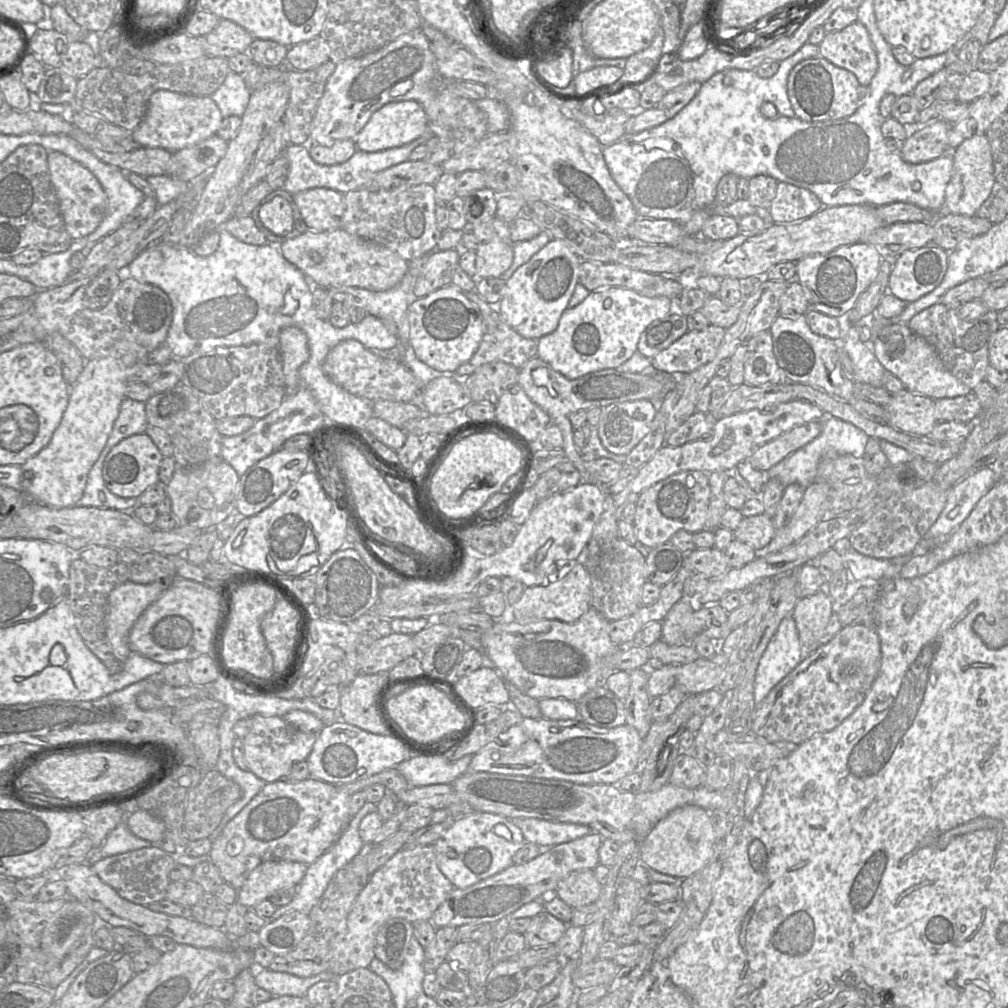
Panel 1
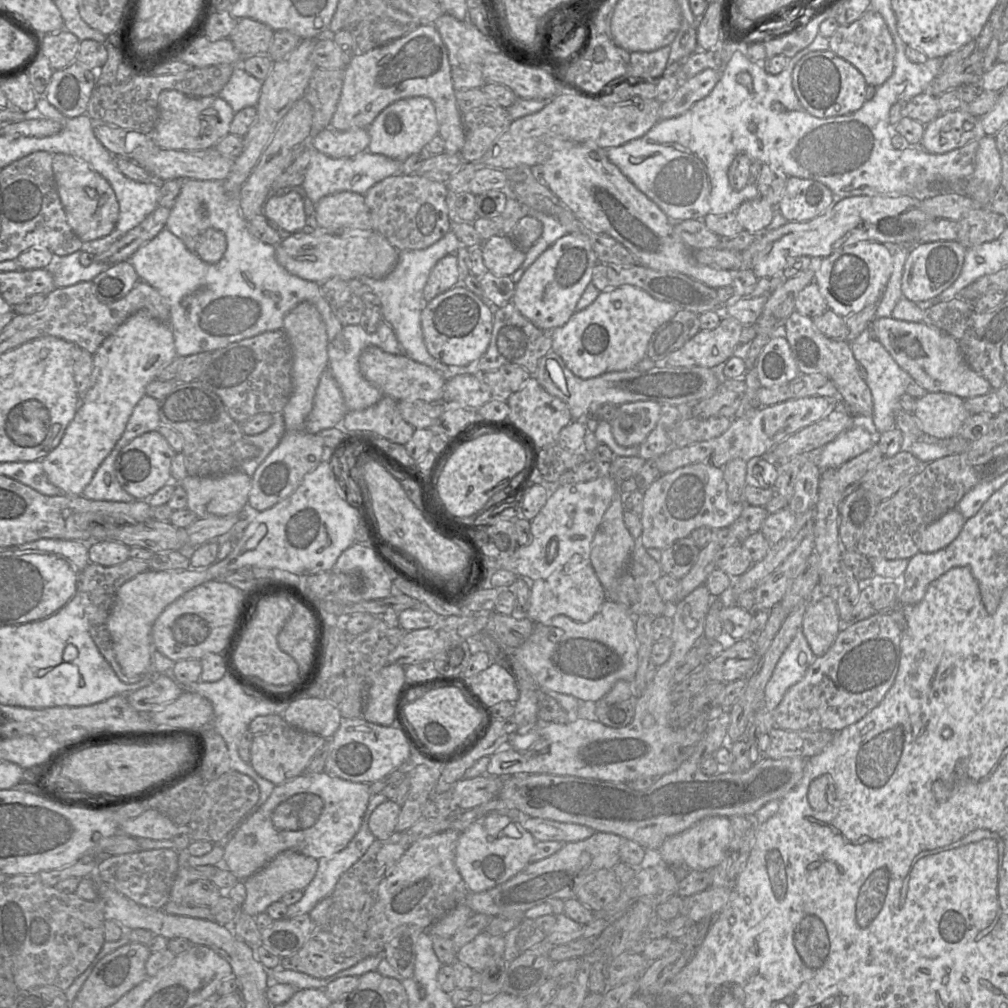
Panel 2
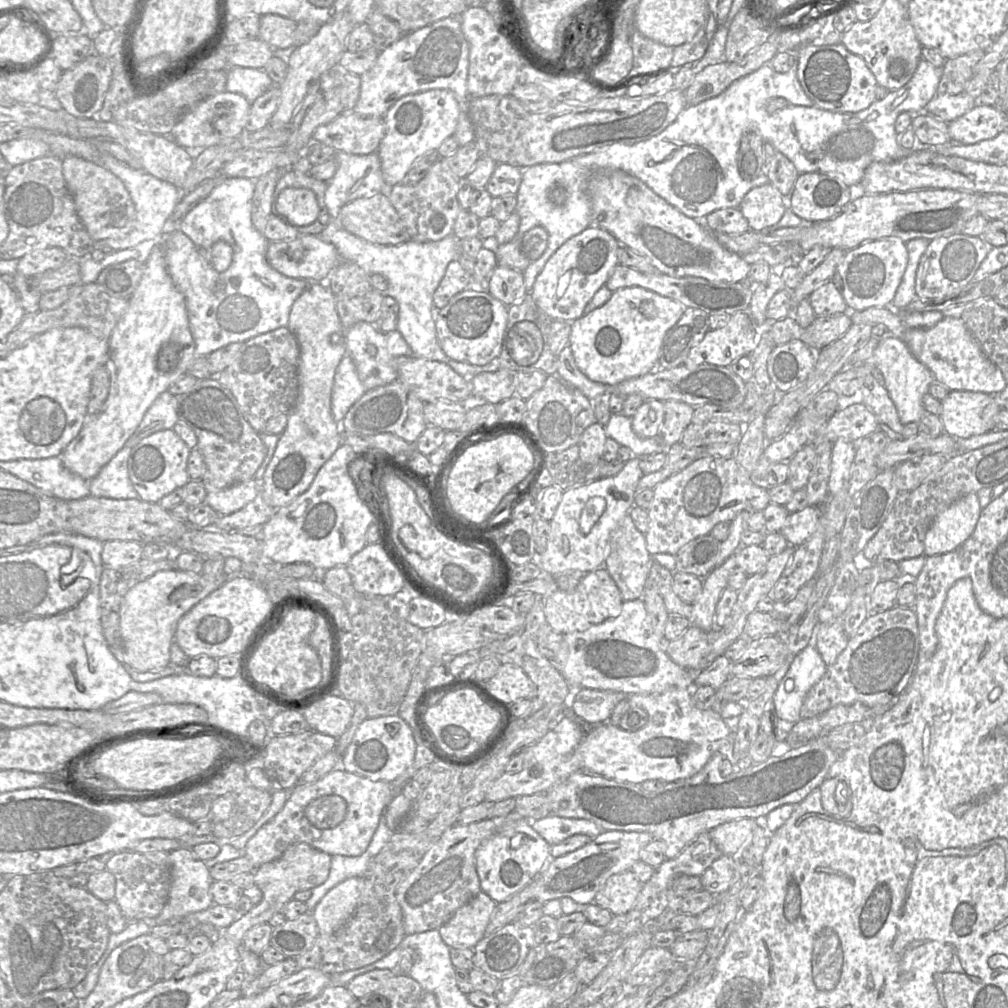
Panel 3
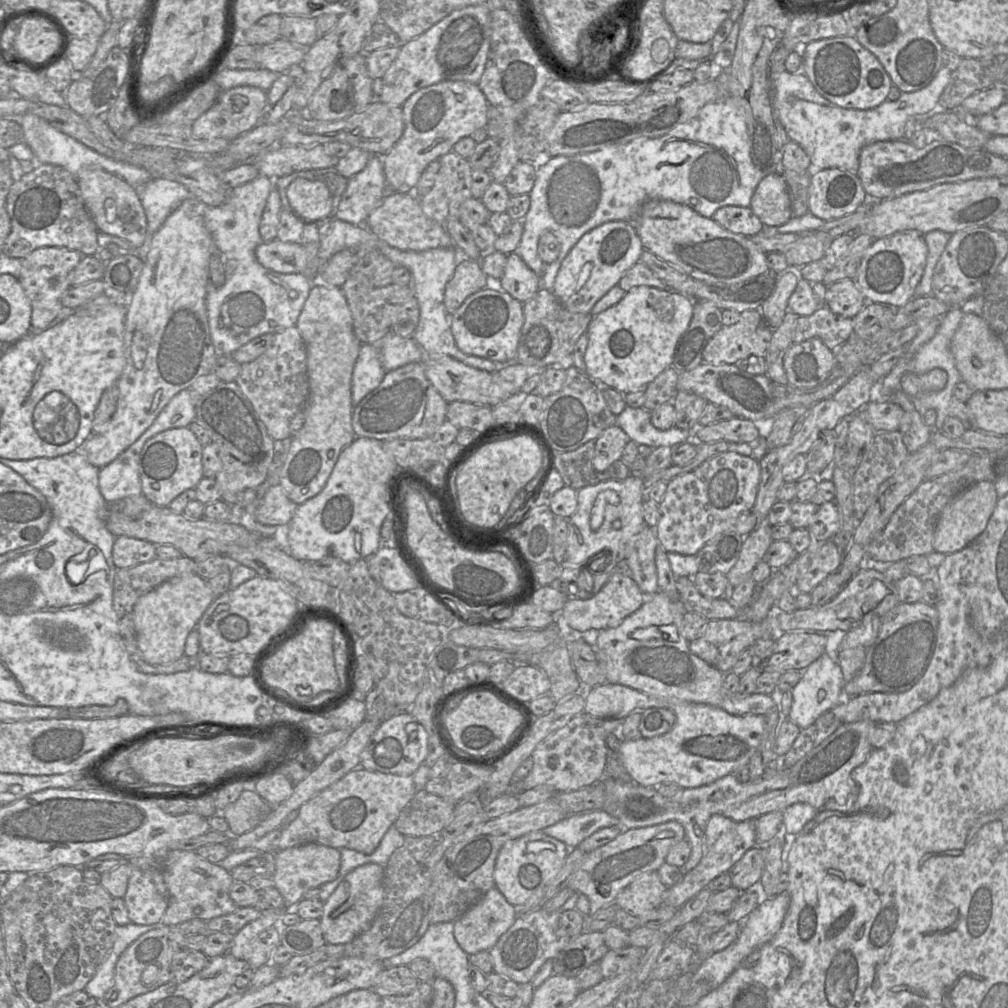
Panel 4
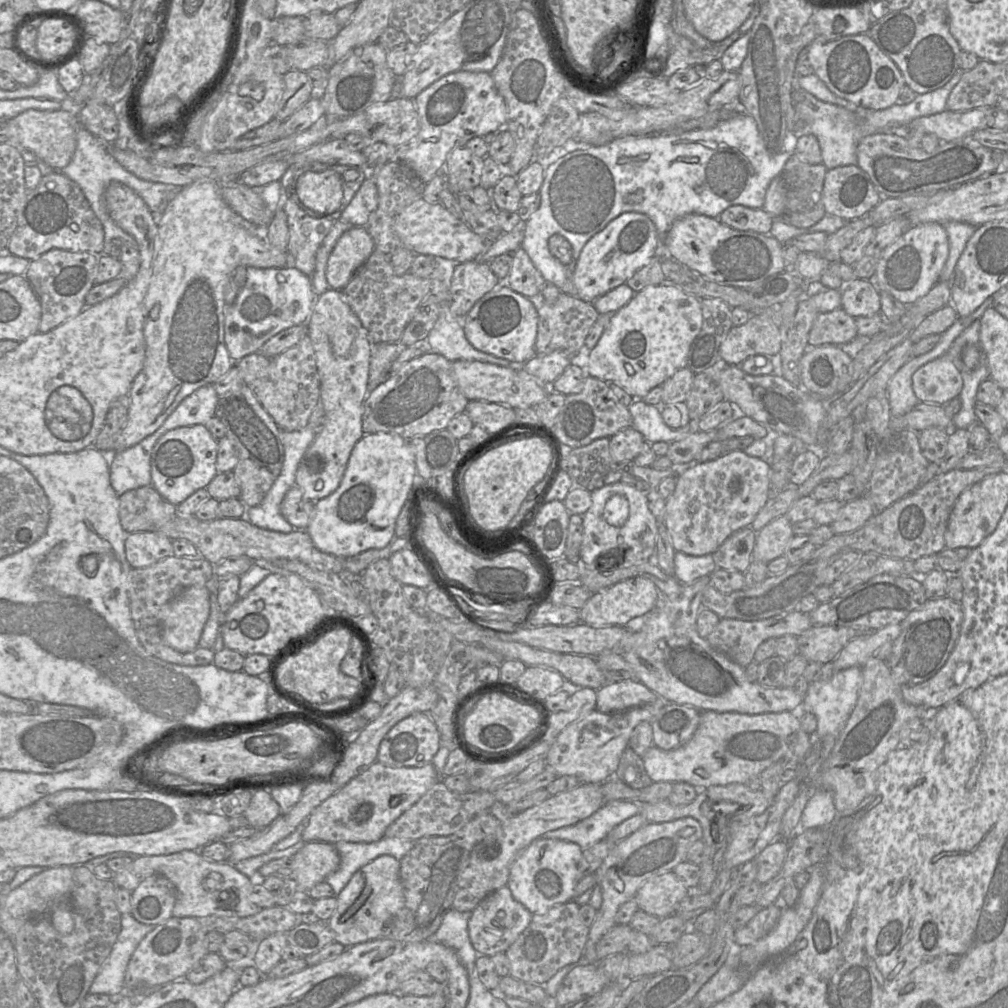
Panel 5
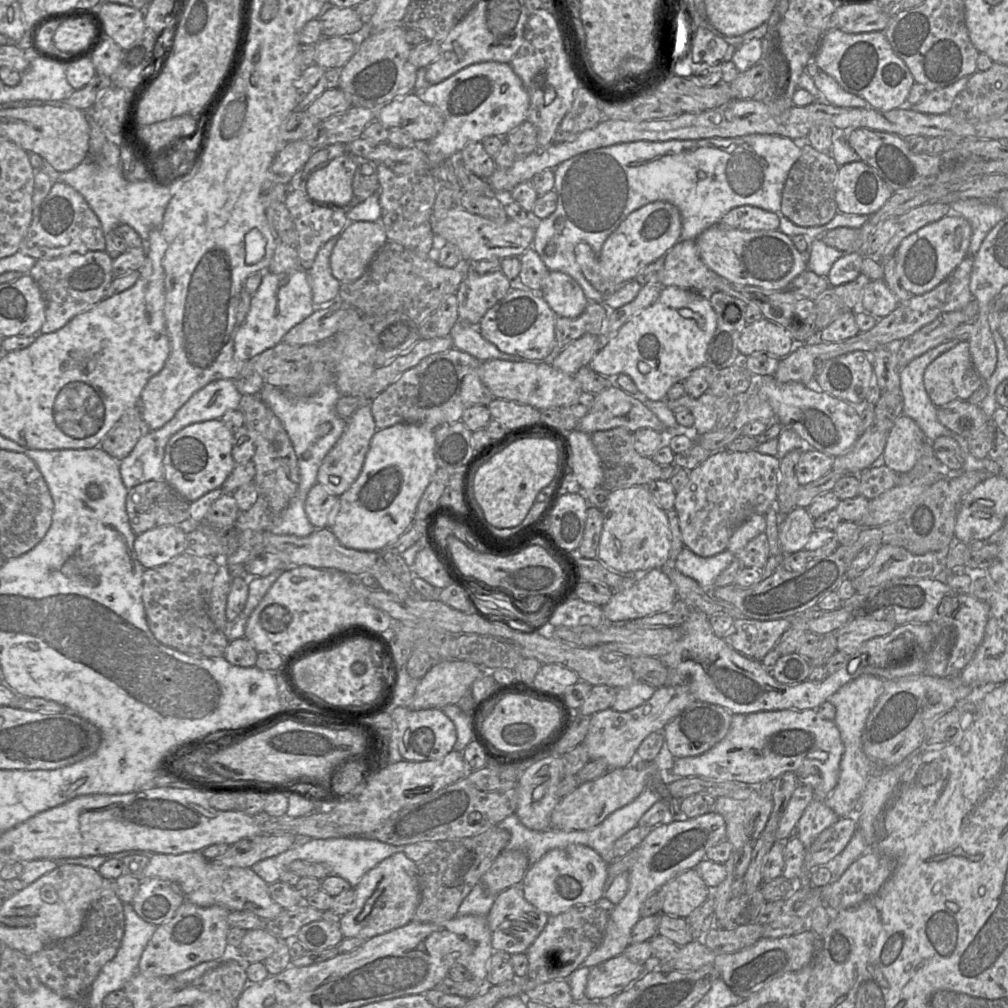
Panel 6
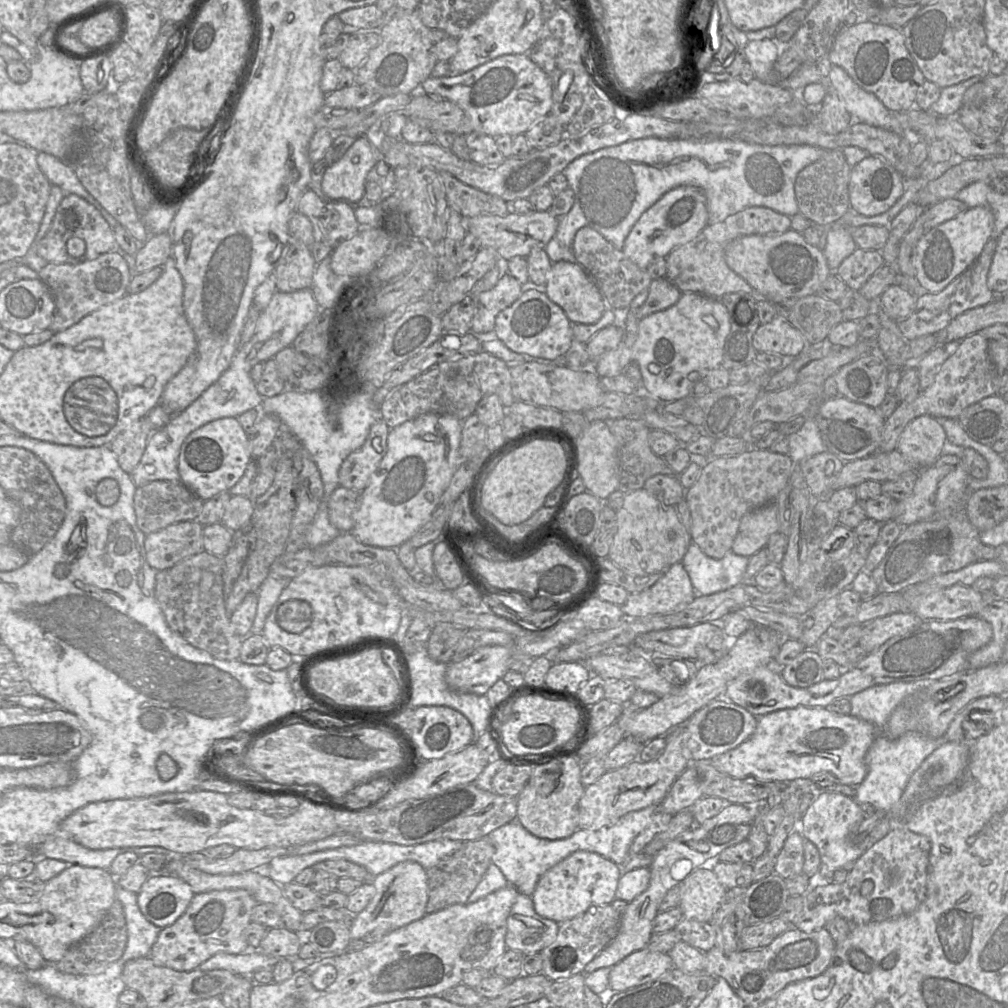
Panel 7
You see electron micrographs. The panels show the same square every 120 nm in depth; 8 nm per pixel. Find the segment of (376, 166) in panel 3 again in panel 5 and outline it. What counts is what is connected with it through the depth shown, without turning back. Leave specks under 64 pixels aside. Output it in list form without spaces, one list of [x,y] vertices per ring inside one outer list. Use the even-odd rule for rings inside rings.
[[[368,175],[340,218],[354,226],[366,226],[378,206],[378,190],[372,175]]]

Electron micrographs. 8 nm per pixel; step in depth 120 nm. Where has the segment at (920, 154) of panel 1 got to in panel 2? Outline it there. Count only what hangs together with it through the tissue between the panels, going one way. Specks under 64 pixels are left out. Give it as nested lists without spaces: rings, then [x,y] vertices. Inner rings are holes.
[[[957,109],[928,122],[919,147],[931,154],[943,154],[978,141],[983,136],[985,134],[980,118]],[[966,121],[973,124],[971,130],[963,129]]]

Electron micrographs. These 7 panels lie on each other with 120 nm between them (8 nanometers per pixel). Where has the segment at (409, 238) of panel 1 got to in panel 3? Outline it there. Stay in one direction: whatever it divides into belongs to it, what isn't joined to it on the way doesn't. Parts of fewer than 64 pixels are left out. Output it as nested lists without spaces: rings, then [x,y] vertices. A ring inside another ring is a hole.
[[[441,159],[435,162],[424,178],[415,185],[402,183],[388,187],[386,192],[399,218],[411,237],[411,241],[437,241],[452,235],[458,214],[462,209],[458,202],[460,179]]]

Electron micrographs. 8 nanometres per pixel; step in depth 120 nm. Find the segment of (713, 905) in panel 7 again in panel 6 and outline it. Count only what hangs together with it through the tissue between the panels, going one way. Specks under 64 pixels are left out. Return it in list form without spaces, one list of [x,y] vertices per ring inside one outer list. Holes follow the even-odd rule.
[[[693,868],[670,879],[657,893],[663,900],[662,914],[686,918],[708,899],[710,888]]]

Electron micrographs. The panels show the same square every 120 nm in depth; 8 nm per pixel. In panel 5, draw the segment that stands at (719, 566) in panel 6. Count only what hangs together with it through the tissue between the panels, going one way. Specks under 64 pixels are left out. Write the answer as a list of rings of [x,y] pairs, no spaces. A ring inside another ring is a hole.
[[[677,551],[674,563],[674,576],[682,584],[695,582],[699,578],[709,576],[717,569],[711,554],[694,556]]]

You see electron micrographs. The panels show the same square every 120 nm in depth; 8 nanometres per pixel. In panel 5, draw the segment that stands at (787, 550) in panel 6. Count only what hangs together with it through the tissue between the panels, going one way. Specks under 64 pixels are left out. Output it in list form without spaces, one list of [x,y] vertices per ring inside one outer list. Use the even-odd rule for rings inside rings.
[[[785,515],[770,522],[756,534],[753,561],[768,563],[784,556],[786,546],[794,536],[792,522]]]

